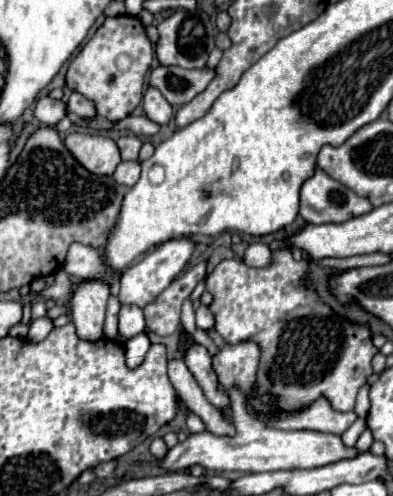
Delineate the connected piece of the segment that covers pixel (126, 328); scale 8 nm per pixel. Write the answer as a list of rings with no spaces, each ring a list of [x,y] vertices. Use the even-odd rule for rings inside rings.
[[[134,304],[122,306],[122,308],[120,308],[120,314],[118,314],[118,320],[120,320],[120,336],[122,336],[124,340],[134,338],[136,334],[144,332],[144,328],[146,328],[142,308],[136,308]]]

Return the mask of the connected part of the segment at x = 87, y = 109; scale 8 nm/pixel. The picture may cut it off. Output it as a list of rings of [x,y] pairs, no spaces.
[[[72,92],[72,94],[70,94],[70,98],[68,98],[68,108],[70,108],[74,114],[78,114],[80,118],[92,118],[92,116],[94,116],[94,104],[92,104],[88,98],[84,98],[82,94],[78,94],[78,92]]]

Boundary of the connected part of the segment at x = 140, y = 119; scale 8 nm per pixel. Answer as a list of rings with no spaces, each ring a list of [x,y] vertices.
[[[128,114],[124,120],[118,120],[114,124],[114,130],[130,130],[132,134],[154,136],[160,130],[160,124],[148,120],[146,116],[132,116],[132,114]]]

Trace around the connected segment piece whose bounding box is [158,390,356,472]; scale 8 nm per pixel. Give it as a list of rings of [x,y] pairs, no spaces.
[[[232,390],[232,402],[234,402],[234,426],[236,436],[234,438],[218,438],[210,432],[198,432],[188,434],[184,442],[178,442],[174,448],[166,452],[164,458],[158,460],[158,466],[168,472],[188,470],[192,466],[202,466],[208,470],[224,472],[224,470],[242,470],[242,472],[272,472],[272,470],[288,470],[288,468],[320,468],[332,462],[338,462],[342,458],[354,458],[356,448],[346,448],[336,434],[322,434],[312,430],[276,430],[268,428],[264,422],[254,420],[246,408],[242,406],[238,390]]]

